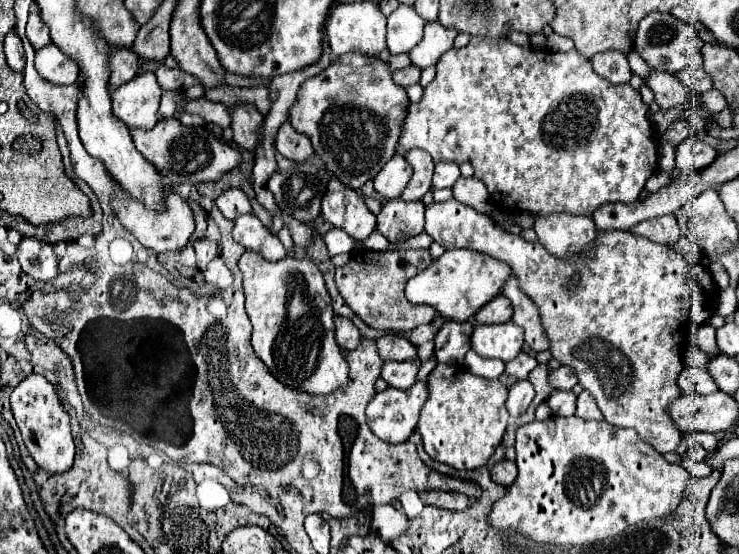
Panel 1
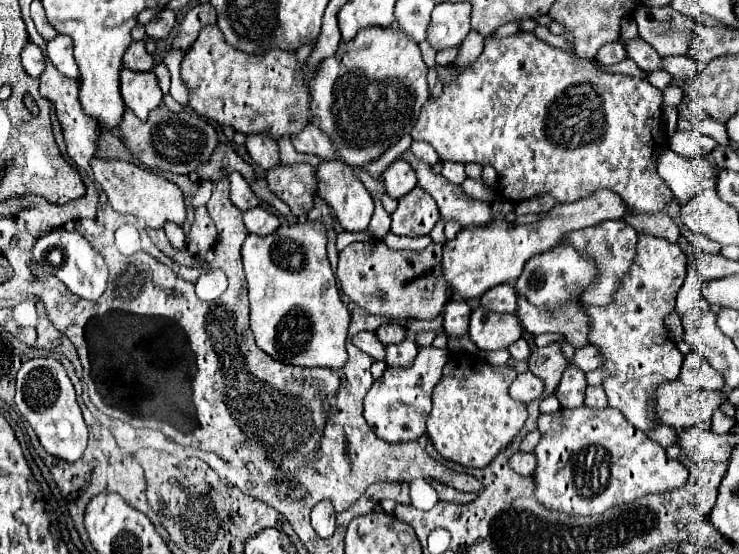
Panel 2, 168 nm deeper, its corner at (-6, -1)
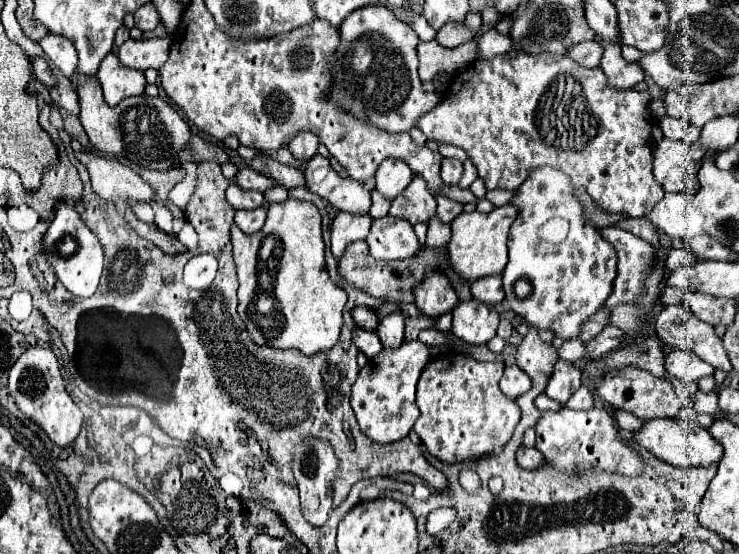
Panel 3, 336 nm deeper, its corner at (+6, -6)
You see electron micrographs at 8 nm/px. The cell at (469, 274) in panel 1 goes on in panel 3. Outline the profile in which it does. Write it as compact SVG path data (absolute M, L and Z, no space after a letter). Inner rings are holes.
M504 204L494 208L492 212L462 212L458 218L452 220L452 240L448 244L448 256L452 260L452 268L464 280L476 280L492 274L502 274L508 262L506 238L512 222L516 220L516 206Z

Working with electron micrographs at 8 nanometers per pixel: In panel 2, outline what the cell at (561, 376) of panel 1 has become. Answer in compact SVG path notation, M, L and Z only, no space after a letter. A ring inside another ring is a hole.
M584 345L576 351L576 355L572 357L570 365L574 363L576 369L580 369L582 373L588 373L588 371L594 371L602 365L602 357L598 353L598 349L594 345Z

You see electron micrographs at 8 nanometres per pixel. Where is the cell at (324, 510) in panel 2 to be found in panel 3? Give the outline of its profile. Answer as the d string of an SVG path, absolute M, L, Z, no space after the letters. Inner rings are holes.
M310 434L302 436L302 440L294 446L292 472L300 488L300 502L302 502L304 518L316 526L324 524L332 510L332 480L336 478L336 472L338 472L338 460L334 456L334 448L324 438L316 438Z

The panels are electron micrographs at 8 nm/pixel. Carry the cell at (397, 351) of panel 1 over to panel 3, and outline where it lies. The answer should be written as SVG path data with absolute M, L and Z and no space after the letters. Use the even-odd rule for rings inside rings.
M356 306L356 308L352 308L352 318L354 318L354 322L360 326L360 328L364 328L364 330L376 330L376 326L378 326L378 318L376 318L376 314L374 314L374 310L370 310L370 308L366 308L366 306Z

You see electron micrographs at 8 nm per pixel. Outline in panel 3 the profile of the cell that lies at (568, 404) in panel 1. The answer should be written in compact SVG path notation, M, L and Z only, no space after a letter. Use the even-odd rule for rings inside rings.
M558 360L544 392L546 392L546 396L564 404L580 388L580 384L582 384L580 382L580 370L566 360Z

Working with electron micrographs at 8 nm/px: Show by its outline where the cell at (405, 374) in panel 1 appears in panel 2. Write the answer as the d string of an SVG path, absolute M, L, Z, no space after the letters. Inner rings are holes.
M412 333L408 335L408 341L404 341L404 345L388 345L386 347L386 365L388 367L412 367L414 359L418 355L418 345L412 337Z

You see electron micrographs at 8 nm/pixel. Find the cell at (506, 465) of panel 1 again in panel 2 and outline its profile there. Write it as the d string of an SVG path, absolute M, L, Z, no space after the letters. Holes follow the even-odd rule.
M514 453L508 463L510 463L512 471L516 471L518 475L524 475L524 477L530 477L530 473L532 473L532 469L536 465L532 453Z

